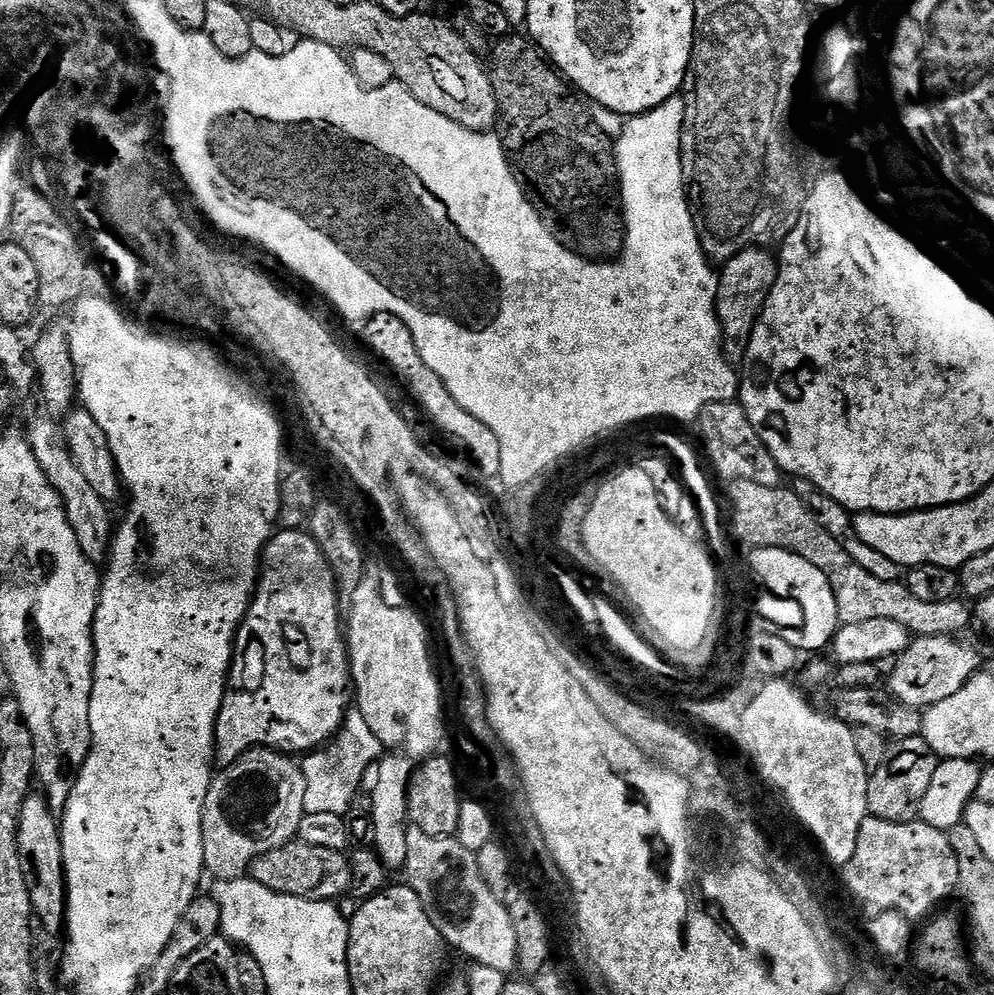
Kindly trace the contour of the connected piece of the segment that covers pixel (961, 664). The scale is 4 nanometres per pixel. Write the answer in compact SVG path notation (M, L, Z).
M921 636L895 657L892 673L888 676L887 695L913 710L923 710L954 694L961 684L977 675L976 652L959 644L952 636Z

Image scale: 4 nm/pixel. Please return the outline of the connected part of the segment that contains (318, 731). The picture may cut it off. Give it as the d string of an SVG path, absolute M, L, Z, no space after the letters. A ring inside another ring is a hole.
M304 530L277 531L264 548L256 594L236 632L232 666L226 681L228 689L216 719L214 760L217 765L234 763L250 748L307 754L327 745L339 732L344 715L350 710L350 693L354 688L339 598L336 576L316 539Z

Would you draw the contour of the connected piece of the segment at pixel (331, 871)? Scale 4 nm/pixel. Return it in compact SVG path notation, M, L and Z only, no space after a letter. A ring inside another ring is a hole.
M297 838L291 844L283 844L278 846L278 850L270 850L259 856L252 863L250 876L266 886L266 890L274 890L278 894L336 902L350 889L352 861L343 852L326 850L323 846L310 846Z

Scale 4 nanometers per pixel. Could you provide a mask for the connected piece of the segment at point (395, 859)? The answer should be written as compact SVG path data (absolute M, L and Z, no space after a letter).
M384 754L368 769L366 773L366 788L368 784L368 800L372 803L370 815L374 822L374 851L389 870L407 869L408 867L408 780L412 777L414 764L409 757L403 754Z

